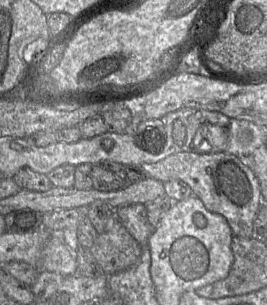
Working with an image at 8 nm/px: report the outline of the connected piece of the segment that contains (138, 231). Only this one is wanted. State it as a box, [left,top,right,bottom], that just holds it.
[116,204,154,247]

